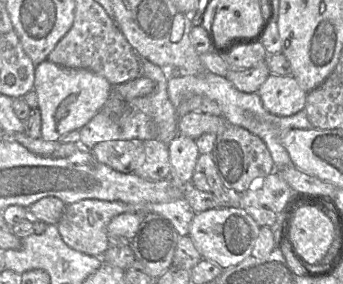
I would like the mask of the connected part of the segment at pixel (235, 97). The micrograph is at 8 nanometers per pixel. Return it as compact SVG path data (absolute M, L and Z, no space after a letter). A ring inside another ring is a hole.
M204 72L197 76L185 75L169 79L167 81L167 93L169 100L175 108L181 103L184 97L193 95L205 96L215 101L227 123L245 128L263 140L274 161L275 169L293 165L286 148L281 142L282 133L285 134L292 128L313 128L304 109L290 116L274 115L264 108L257 92L246 93L239 91L225 77L210 72Z

